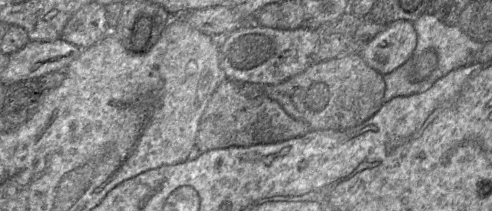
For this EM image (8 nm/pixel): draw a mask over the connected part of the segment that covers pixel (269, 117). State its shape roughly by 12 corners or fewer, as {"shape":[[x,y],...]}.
{"shape":[[225,77],[199,123],[201,152],[311,128],[259,83]]}

